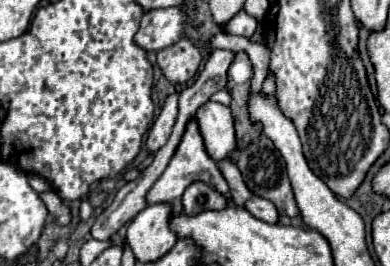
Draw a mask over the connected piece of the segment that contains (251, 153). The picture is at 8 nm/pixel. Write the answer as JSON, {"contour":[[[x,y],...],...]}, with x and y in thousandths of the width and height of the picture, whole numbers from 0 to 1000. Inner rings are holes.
{"contour":[[[667,511],[651,541],[641,541],[641,556],[626,556],[615,571],[615,594],[610,594],[610,632],[621,647],[621,669],[636,699],[636,714],[651,737],[692,752],[718,805],[733,805],[744,820],[764,812],[764,774],[759,774],[754,729],[749,729],[749,707],[744,707],[744,677],[738,677],[738,654],[733,654],[733,617],[728,617],[718,571],[703,556],[703,541],[692,541],[692,526]]]}

